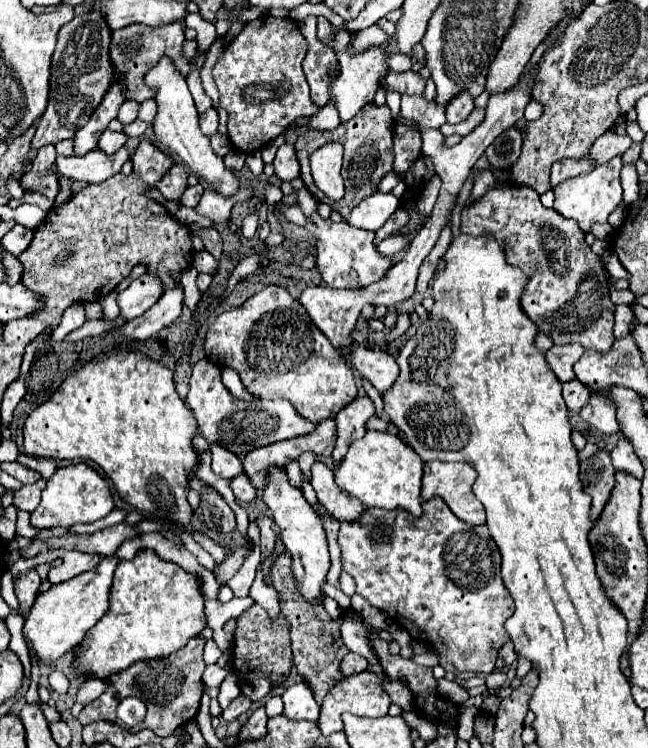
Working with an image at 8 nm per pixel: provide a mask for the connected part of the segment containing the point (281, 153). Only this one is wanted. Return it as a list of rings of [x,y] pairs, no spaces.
[[[285,143],[277,149],[277,155],[273,159],[273,167],[275,167],[275,175],[281,181],[291,181],[291,179],[299,177],[299,161],[295,157],[293,143]]]

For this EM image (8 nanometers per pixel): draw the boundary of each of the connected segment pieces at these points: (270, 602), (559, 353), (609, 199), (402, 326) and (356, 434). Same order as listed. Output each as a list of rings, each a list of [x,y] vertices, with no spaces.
[[[259,573],[257,579],[253,581],[249,595],[253,597],[253,601],[255,601],[257,605],[261,605],[261,607],[267,611],[269,619],[277,619],[277,617],[279,617],[279,595],[277,595],[277,591],[273,591],[271,585],[265,585],[265,583],[263,583],[261,573]]]
[[[569,343],[569,345],[553,345],[545,353],[549,367],[555,371],[555,375],[559,377],[561,383],[567,383],[567,381],[575,379],[573,365],[583,355],[583,351],[585,349],[579,343]]]
[[[617,155],[611,161],[597,165],[591,173],[563,181],[559,187],[553,189],[553,193],[555,193],[555,205],[553,207],[563,217],[575,219],[585,233],[589,233],[595,223],[607,223],[609,215],[623,201],[623,187],[621,187],[621,179],[619,179],[621,167],[623,167],[623,163],[621,163],[621,157]]]
[[[409,313],[399,315],[397,318],[396,325],[391,329],[390,333],[386,337],[385,345],[389,345],[396,338],[403,335],[406,330],[410,327],[410,317]]]
[[[367,395],[353,399],[349,405],[345,405],[337,413],[335,421],[337,421],[339,439],[337,439],[337,445],[335,445],[335,451],[333,451],[335,463],[343,459],[343,455],[347,453],[349,445],[355,439],[361,439],[365,435],[365,423],[371,415],[375,415],[375,407],[373,407],[373,401]]]

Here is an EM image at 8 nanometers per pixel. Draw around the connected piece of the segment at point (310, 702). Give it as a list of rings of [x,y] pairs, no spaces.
[[[305,681],[291,685],[281,697],[283,697],[283,703],[285,703],[285,711],[283,711],[285,717],[317,721],[319,703],[315,701],[315,695],[311,695],[311,689]]]

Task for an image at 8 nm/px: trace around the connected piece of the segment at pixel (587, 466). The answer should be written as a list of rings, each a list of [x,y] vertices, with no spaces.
[[[607,451],[581,461],[581,481],[585,493],[593,497],[591,517],[599,519],[607,501],[611,499],[611,489],[615,487],[615,467]]]

